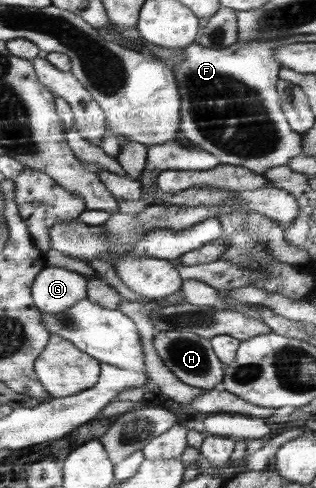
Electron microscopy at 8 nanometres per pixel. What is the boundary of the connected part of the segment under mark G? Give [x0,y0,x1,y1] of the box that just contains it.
[33,266,90,314]

